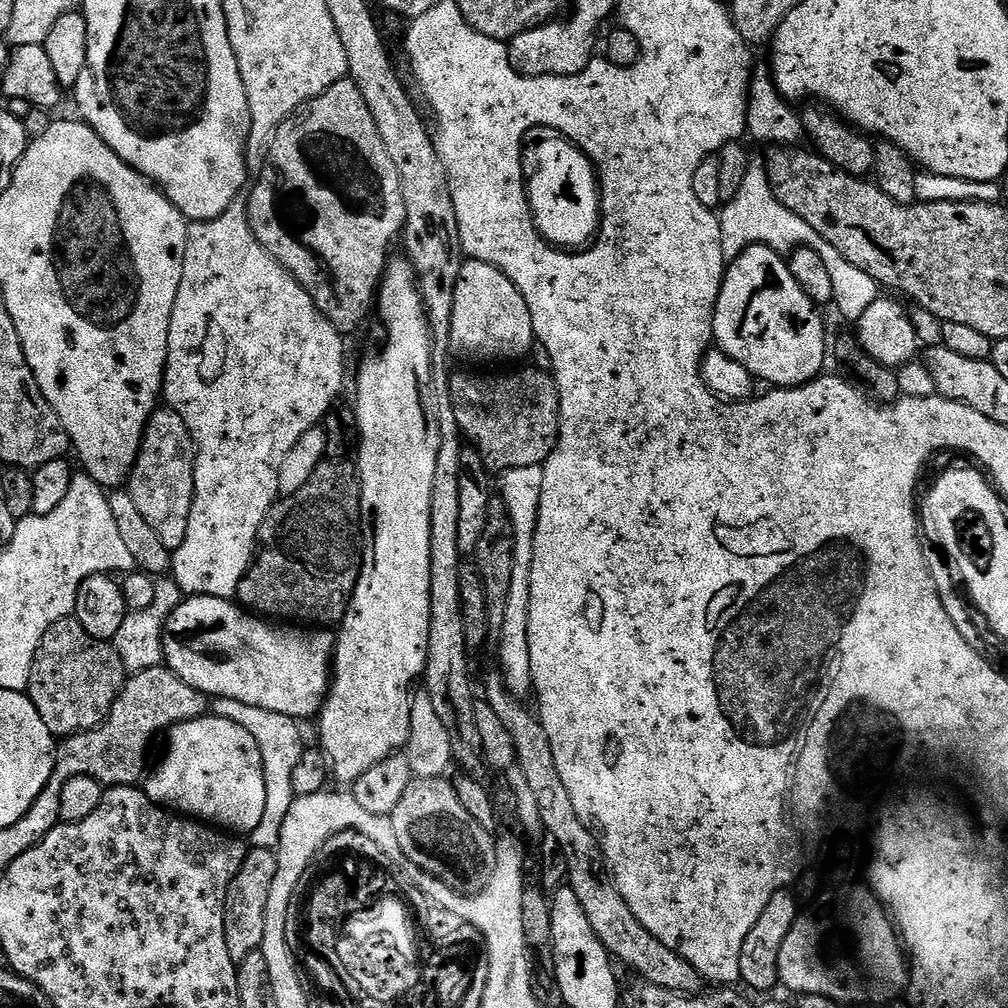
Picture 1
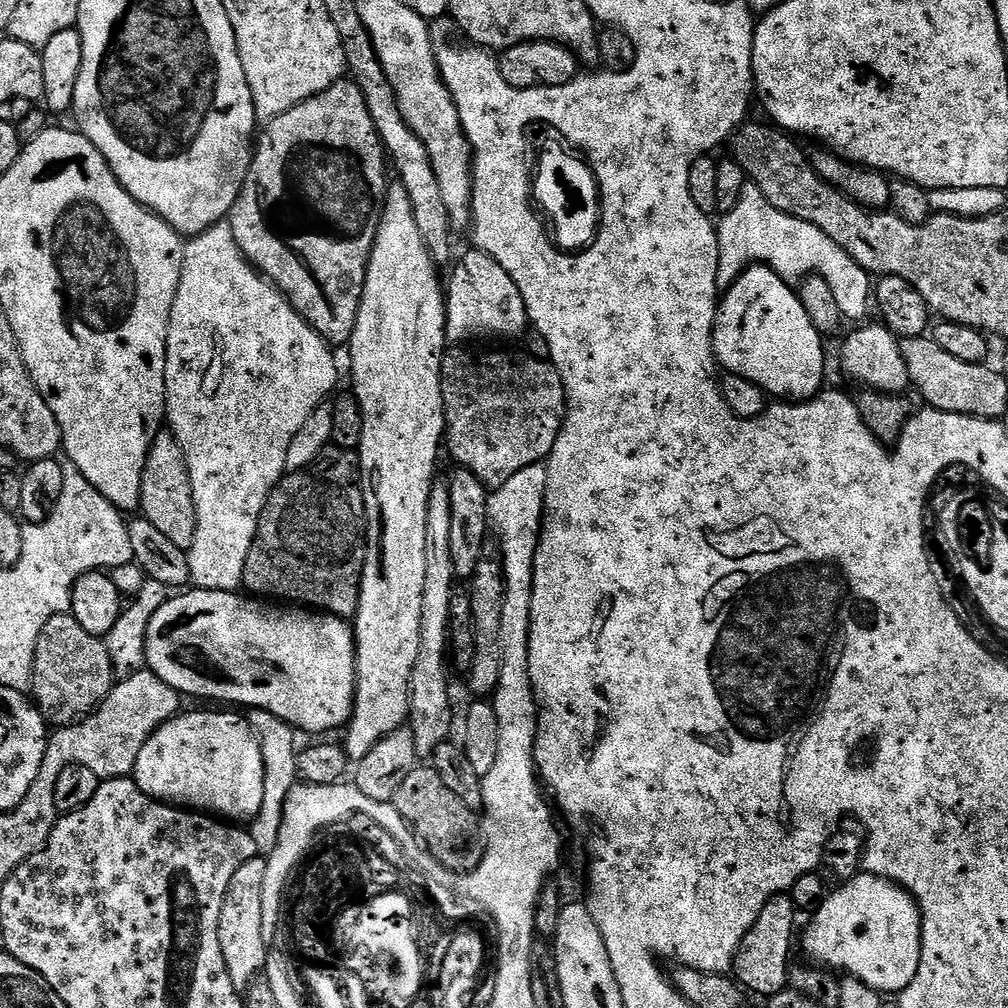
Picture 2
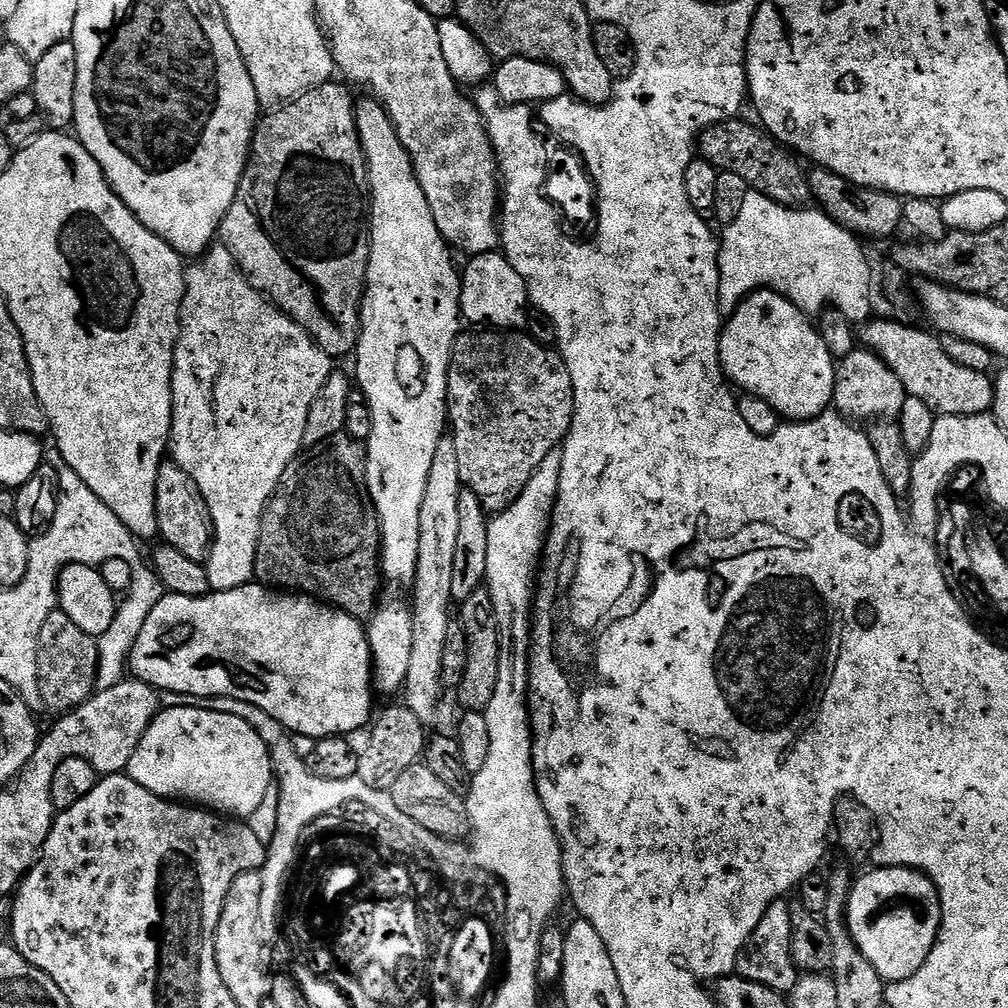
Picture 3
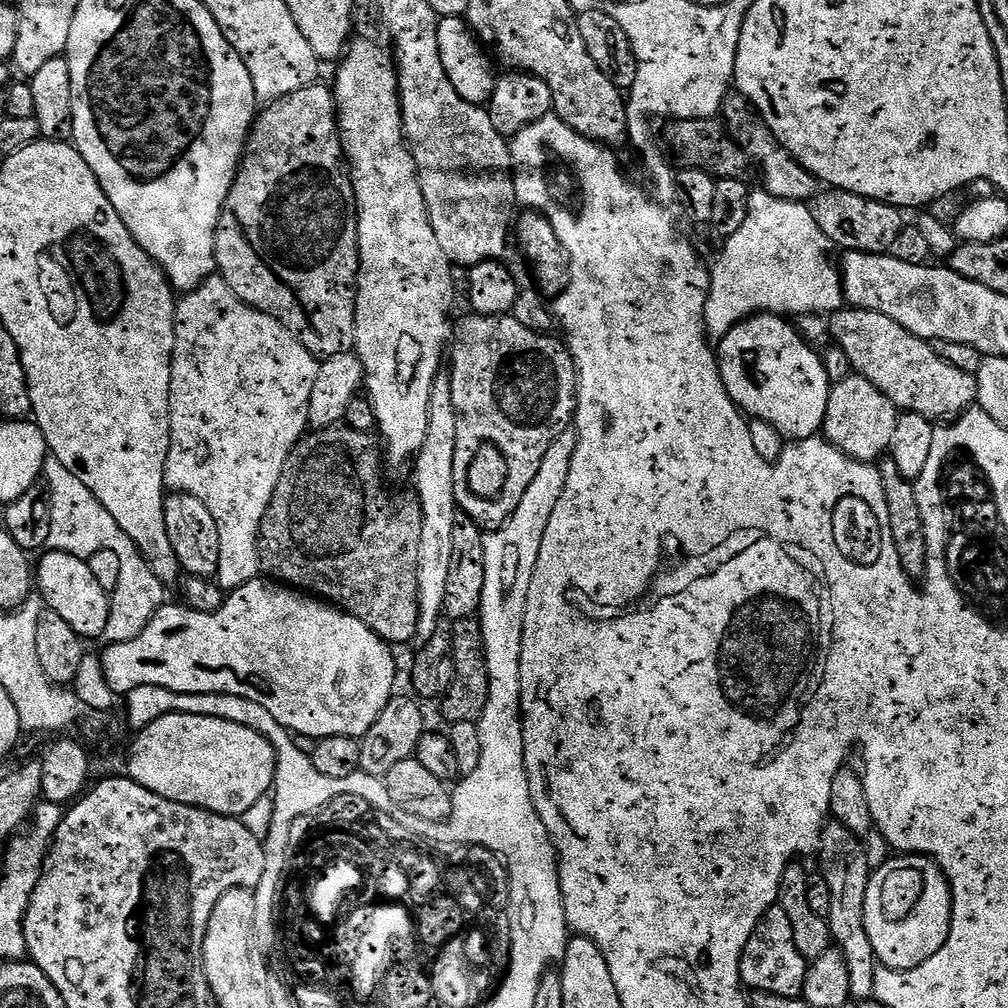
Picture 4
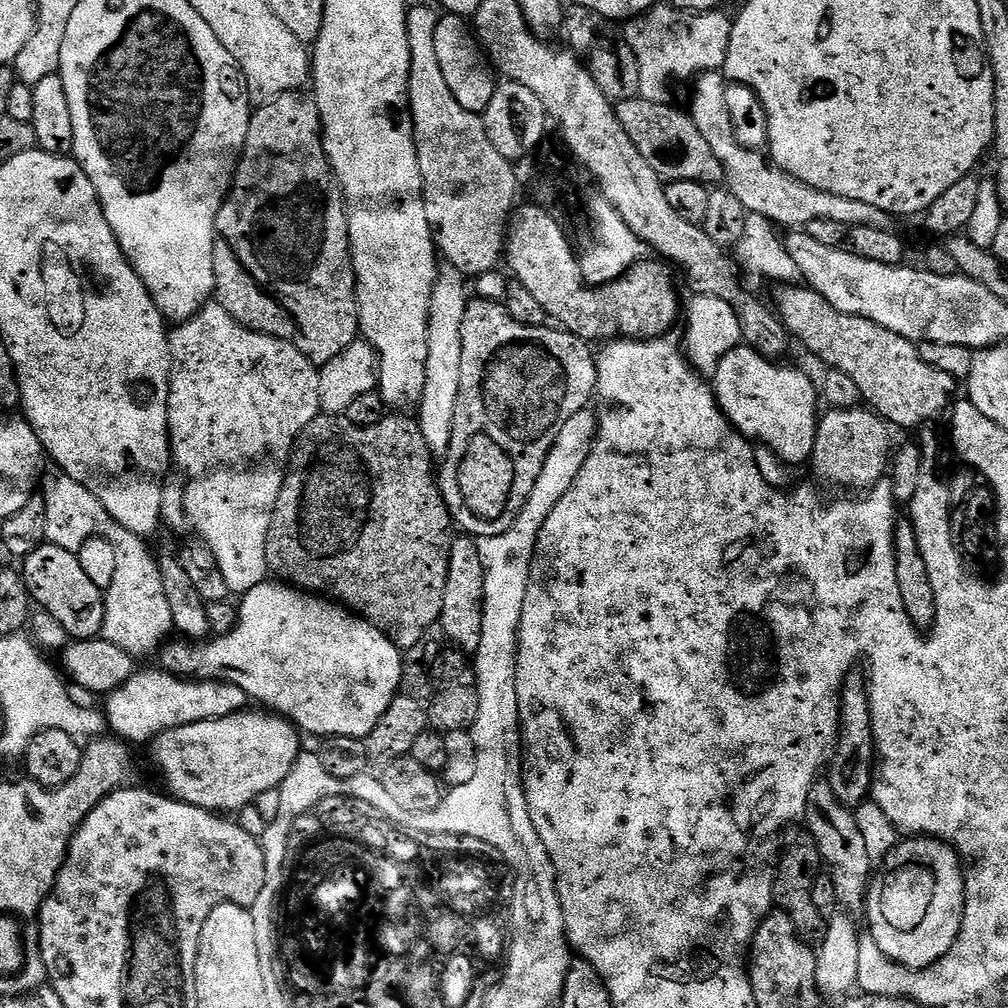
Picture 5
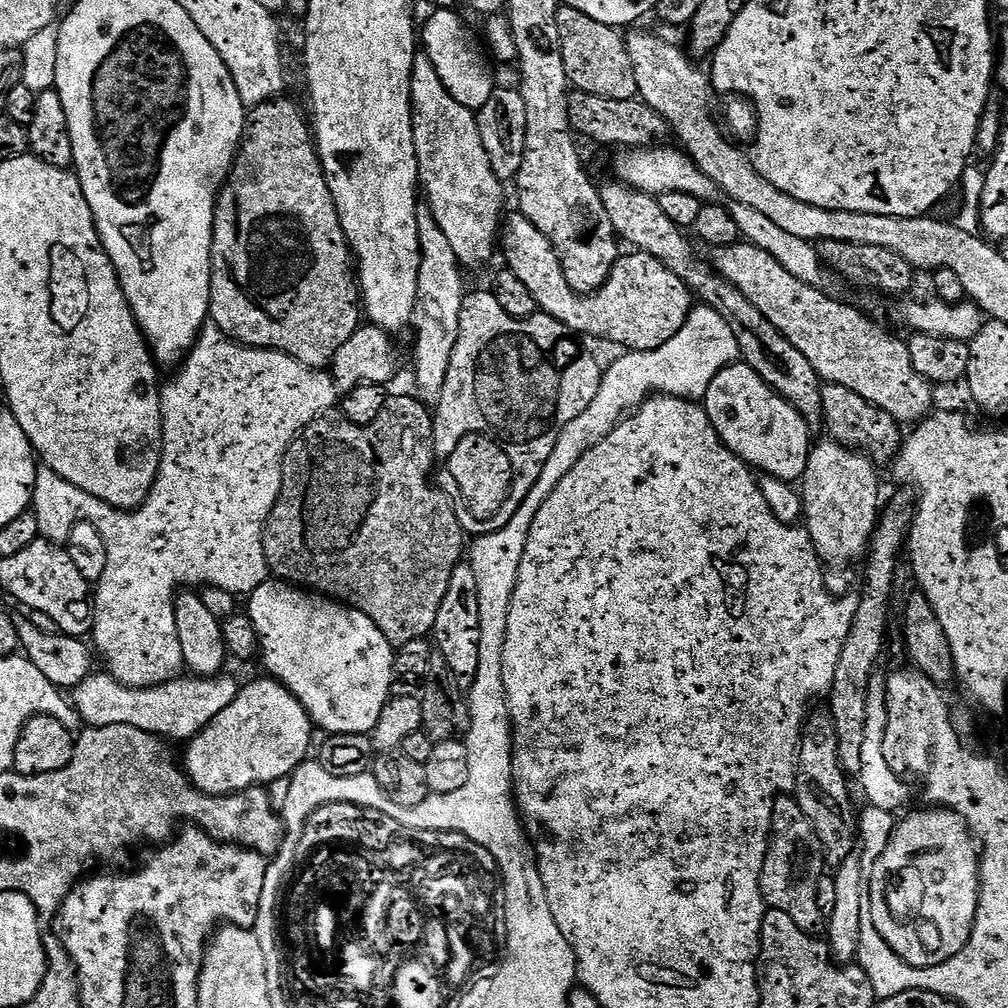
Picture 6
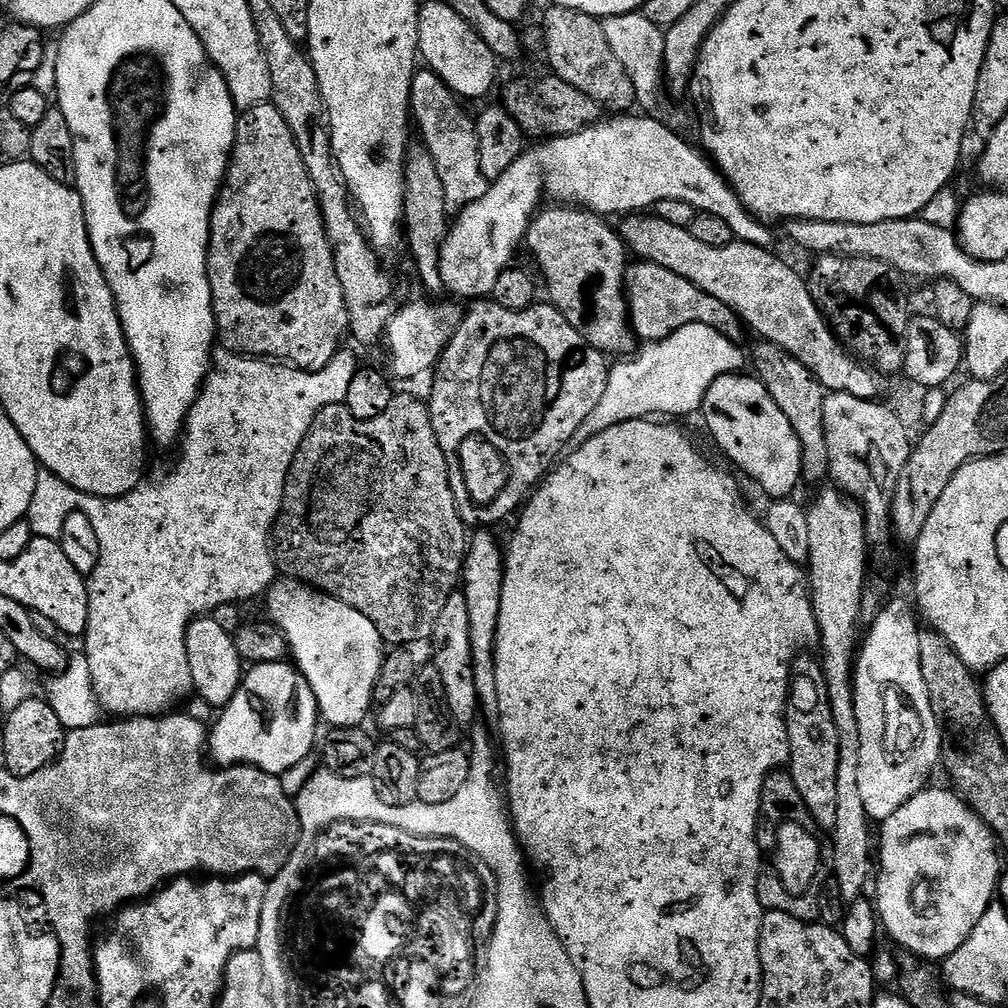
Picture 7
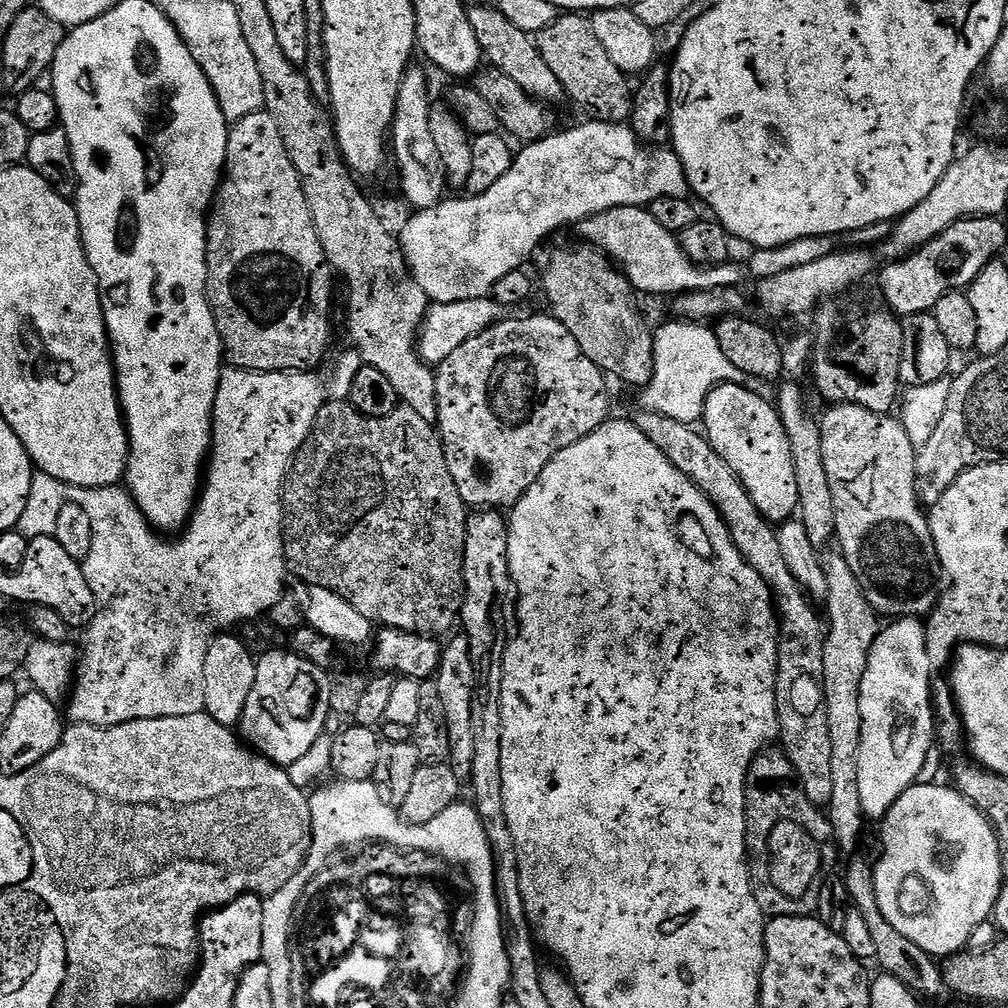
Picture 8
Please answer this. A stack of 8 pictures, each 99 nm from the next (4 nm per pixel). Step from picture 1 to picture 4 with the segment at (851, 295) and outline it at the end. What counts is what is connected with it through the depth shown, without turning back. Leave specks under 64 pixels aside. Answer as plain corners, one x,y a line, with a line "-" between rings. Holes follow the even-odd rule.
763,190
753,191
748,198
746,222
733,236
723,241
724,249
711,269
712,281
706,298
704,330
713,341
718,342
730,329
750,316
770,312
774,316
821,316
839,312
845,307
844,285
840,282
837,261
828,253
830,241
818,226
808,204
791,200
779,200

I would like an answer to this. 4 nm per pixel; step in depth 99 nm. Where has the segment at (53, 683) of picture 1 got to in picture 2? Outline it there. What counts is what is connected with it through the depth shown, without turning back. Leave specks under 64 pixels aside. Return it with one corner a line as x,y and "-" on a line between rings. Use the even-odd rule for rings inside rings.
71,614
50,618
42,626
34,654
30,696
49,725
66,725
88,716
107,698
117,680
105,641
82,630

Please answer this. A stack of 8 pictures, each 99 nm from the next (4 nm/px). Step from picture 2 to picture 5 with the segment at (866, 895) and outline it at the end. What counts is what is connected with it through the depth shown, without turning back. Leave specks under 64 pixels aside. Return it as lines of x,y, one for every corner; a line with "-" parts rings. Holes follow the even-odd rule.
908,838
903,841
884,860
884,865
879,865
878,871
871,877
868,885
868,903
866,905
866,917
870,927
870,935
874,942
878,942
878,950
886,954
894,962
898,962
907,968
929,968
934,962
938,962
948,952
952,950
956,941
959,940
961,932
964,931
964,869
962,861
955,848
950,844
945,844
942,840
935,838

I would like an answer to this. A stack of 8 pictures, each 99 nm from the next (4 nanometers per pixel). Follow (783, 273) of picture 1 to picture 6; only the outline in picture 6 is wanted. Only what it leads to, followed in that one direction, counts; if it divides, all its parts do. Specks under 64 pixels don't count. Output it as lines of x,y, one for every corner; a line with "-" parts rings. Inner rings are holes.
743,362
729,364
710,382
702,401
720,441
749,468
765,476
796,482
806,470
810,429
804,416
790,406

